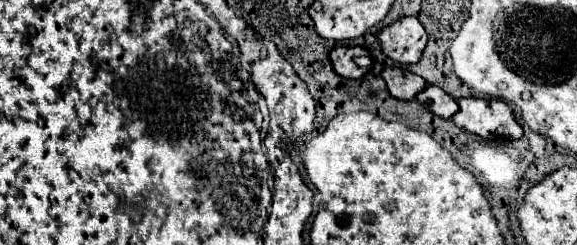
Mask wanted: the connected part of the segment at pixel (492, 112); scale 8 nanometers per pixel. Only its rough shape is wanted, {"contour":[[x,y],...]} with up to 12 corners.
{"contour":[[462,97],[452,117],[484,139],[522,137],[504,101]]}

